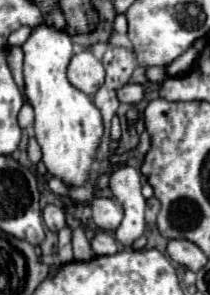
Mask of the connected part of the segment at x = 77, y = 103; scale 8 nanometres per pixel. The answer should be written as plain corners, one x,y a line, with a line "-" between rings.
38,25
30,39
22,45
26,97
34,107
34,135
42,149
42,163
48,173
62,179
66,187
86,185
96,149
104,135
104,123
92,99
70,85
66,67
72,57
72,39
62,29

